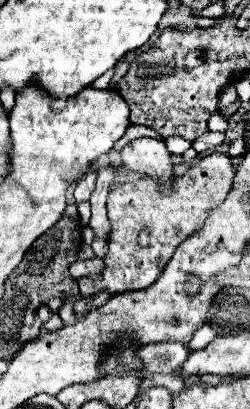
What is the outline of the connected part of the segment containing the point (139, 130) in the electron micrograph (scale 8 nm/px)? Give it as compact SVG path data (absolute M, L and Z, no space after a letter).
M130 125L128 129L126 129L123 137L117 141L116 145L114 145L115 150L121 150L124 145L132 141L132 139L140 138L140 137L151 137L159 141L164 141L164 139L152 128L143 126L143 125Z

